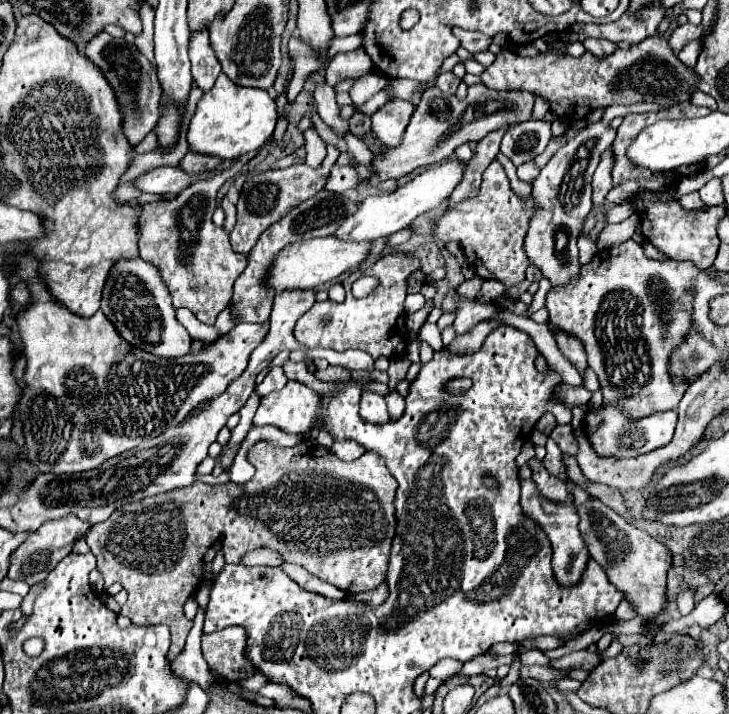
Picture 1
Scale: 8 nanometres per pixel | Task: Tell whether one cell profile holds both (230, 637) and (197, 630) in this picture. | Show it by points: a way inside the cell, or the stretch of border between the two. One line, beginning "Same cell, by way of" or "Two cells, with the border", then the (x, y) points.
Two cells, with the border (204, 633), (201, 638), (202, 653), (207, 664), (209, 664), (216, 675), (224, 676), (230, 681)

